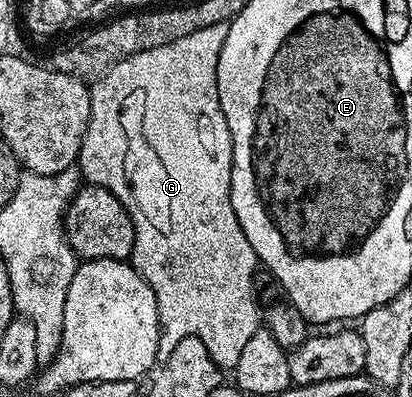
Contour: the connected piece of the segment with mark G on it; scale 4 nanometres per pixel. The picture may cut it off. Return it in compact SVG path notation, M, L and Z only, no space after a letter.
M215 23L215 24L214 24L214 25L212 25L212 26L211 26L211 27L203 27L203 31L191 31L191 35L183 35L183 39L175 39L175 40L174 40L174 41L172 41L172 42L171 42L171 43L163 43L163 44L162 44L162 45L160 45L160 46L159 46L159 47L151 47L151 48L150 48L150 49L148 49L148 50L147 50L147 51L139 51L139 52L138 52L138 53L136 53L136 54L135 54L135 55L131 55L131 56L130 56L130 57L128 57L128 58L127 58L127 59L123 59L123 60L122 60L122 61L120 61L120 62L119 62L119 63L118 63L118 65L113 65L113 66L112 66L112 67L111 67L111 68L109 68L109 70L107 70L107 71L106 71L106 72L105 72L105 74L104 74L104 75L103 75L103 76L101 76L101 77L99 77L99 78L96 78L96 80L94 80L94 81L93 81L93 82L92 82L92 85L91 85L91 88L90 88L90 91L89 91L89 98L90 98L90 99L91 99L91 115L90 115L90 116L89 116L89 126L88 126L88 127L87 127L87 131L86 131L86 132L85 132L85 138L84 138L84 139L83 139L83 143L82 143L82 144L81 144L81 156L80 156L80 158L79 158L79 168L80 168L80 170L81 170L81 176L82 176L82 178L84 178L84 180L85 180L85 181L86 181L86 182L88 182L88 184L91 184L91 185L98 185L98 186L99 186L99 187L103 187L103 188L104 188L104 189L106 189L106 190L107 190L107 191L111 191L111 195L115 195L115 196L116 196L116 197L117 197L117 198L118 198L118 199L119 199L119 203L123 203L123 207L127 207L127 215L131 215L131 223L132 223L132 224L133 224L133 226L134 226L134 227L135 227L135 247L134 247L134 248L133 248L133 256L132 256L132 258L131 258L131 263L132 263L132 264L133 264L133 266L134 266L134 267L135 267L135 271L139 271L139 275L143 275L143 279L144 279L144 280L145 280L145 281L146 281L146 283L148 283L148 284L149 284L149 286L150 286L150 287L151 287L151 291L155 291L155 299L156 299L156 300L157 300L157 306L158 306L158 307L159 307L159 327L160 327L160 328L161 328L161 334L160 334L160 335L159 335L159 354L161 354L161 355L167 355L167 354L169 354L169 353L170 353L170 352L171 352L171 351L175 351L175 347L176 347L176 346L177 346L177 344L179 344L179 342L181 342L181 341L182 341L182 340L183 340L183 339L187 339L187 338L188 338L188 337L198 337L198 338L199 338L199 340L200 340L200 341L201 341L201 342L202 342L202 343L203 343L203 347L207 347L207 351L208 351L208 352L209 352L209 354L210 354L210 355L211 355L211 359L215 359L215 363L216 363L216 364L217 364L217 365L218 365L218 366L219 366L219 367L220 367L220 369L221 369L221 370L223 370L223 371L233 371L233 370L236 370L236 367L237 367L237 364L238 364L238 363L239 363L239 354L241 354L241 353L242 353L242 351L243 351L243 346L244 346L244 345L246 345L246 343L248 343L248 342L249 342L249 341L250 341L250 339L251 339L251 335L255 335L255 331L256 331L256 330L257 330L257 328L259 328L259 326L260 326L260 325L261 325L261 324L262 324L262 321L263 321L263 317L262 317L262 314L261 314L261 313L260 313L260 312L259 312L259 301L258 301L258 298L257 298L257 297L256 297L256 296L255 296L255 291L254 291L254 295L253 295L253 276L255 276L255 275L256 275L256 273L257 273L257 269L258 269L258 270L259 270L259 262L258 262L258 259L257 259L257 256L256 256L256 255L255 255L255 251L254 251L254 250L253 250L253 248L252 248L252 247L251 247L251 243L247 243L247 235L243 235L243 227L239 227L239 219L237 219L237 218L236 218L236 217L235 217L235 207L231 207L231 167L232 167L232 166L233 166L233 144L232 144L232 143L231 143L231 131L230 131L230 130L229 130L229 128L228 128L228 127L227 127L227 119L226 119L226 118L225 118L225 116L224 116L224 115L223 115L223 111L222 111L222 110L221 110L221 108L220 108L220 107L219 107L219 91L218 91L218 90L217 90L217 64L218 64L218 63L219 63L219 51L223 51L223 43L224 43L224 42L225 42L225 41L226 41L226 39L227 39L227 31L228 31L228 30L229 30L229 27L228 27L228 24L226 24L226 23Z

